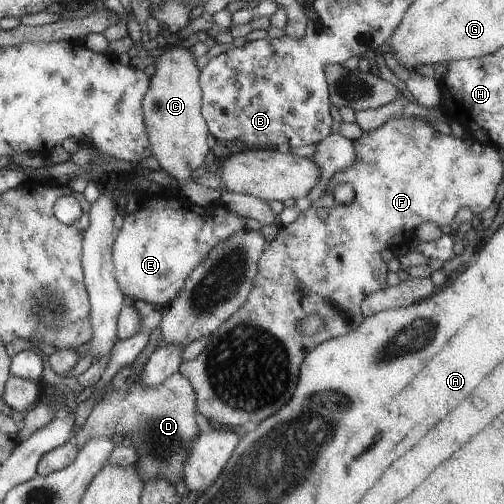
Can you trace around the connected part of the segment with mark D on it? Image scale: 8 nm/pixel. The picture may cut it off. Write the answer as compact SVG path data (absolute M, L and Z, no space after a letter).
M131 365L121 366L111 380L111 391L95 404L73 440L81 448L94 437L119 441L128 438L136 449L134 465L144 485L150 479L165 479L177 485L182 481L192 441L200 434L196 425L196 401L192 383L179 372L172 373L158 386L146 386L140 380L132 382Z

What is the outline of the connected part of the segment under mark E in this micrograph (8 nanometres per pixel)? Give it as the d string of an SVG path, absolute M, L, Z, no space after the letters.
M148 198L142 206L138 206L139 209L136 212L132 212L131 214L124 214L123 225L116 235L114 244L113 244L113 263L115 266L115 277L119 282L120 290L123 292L124 296L128 296L131 298L133 302L142 302L146 301L151 305L155 305L156 307L162 307L163 309L168 306L173 298L176 298L176 295L182 290L183 284L185 283L186 277L202 262L202 259L209 253L209 250L216 246L222 239L229 237L231 234L238 232L239 230L246 229L244 225L244 220L241 216L238 216L236 213L233 213L231 210L228 210L226 207L220 208L220 204L218 204L218 208L202 208L202 206L190 204L190 208L178 207L176 212L172 212L170 208L154 208L154 200L152 200L152 208L150 208L150 200L152 198Z

